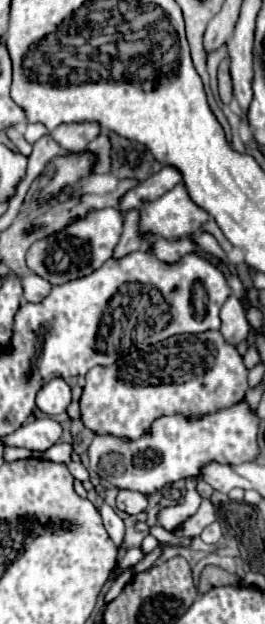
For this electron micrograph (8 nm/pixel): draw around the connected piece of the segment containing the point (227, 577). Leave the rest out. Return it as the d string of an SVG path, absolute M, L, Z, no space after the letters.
M205 566L203 572L201 572L201 580L199 580L199 586L197 590L201 594L205 594L207 590L215 588L215 586L237 586L239 584L239 578L219 566Z

